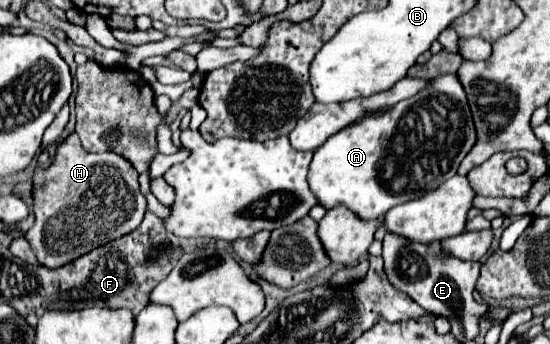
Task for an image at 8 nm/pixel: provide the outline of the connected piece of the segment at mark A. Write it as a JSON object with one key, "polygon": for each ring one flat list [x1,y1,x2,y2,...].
{"polygon":[[457,73,439,75,429,81,429,87,425,87,425,91,419,91,417,95,403,99,401,103,393,105,381,115,365,117,363,121,349,125,339,133,331,135,313,155,313,161,309,167,309,187,317,195,319,205,323,205,325,209,345,203,361,219,365,221,377,219,385,215,391,207,411,201,415,197,421,197,429,189,439,187,441,181,447,181,449,177,453,177,463,157,475,145,475,137,477,135,475,135,471,111,467,105,463,85,457,79]]}

